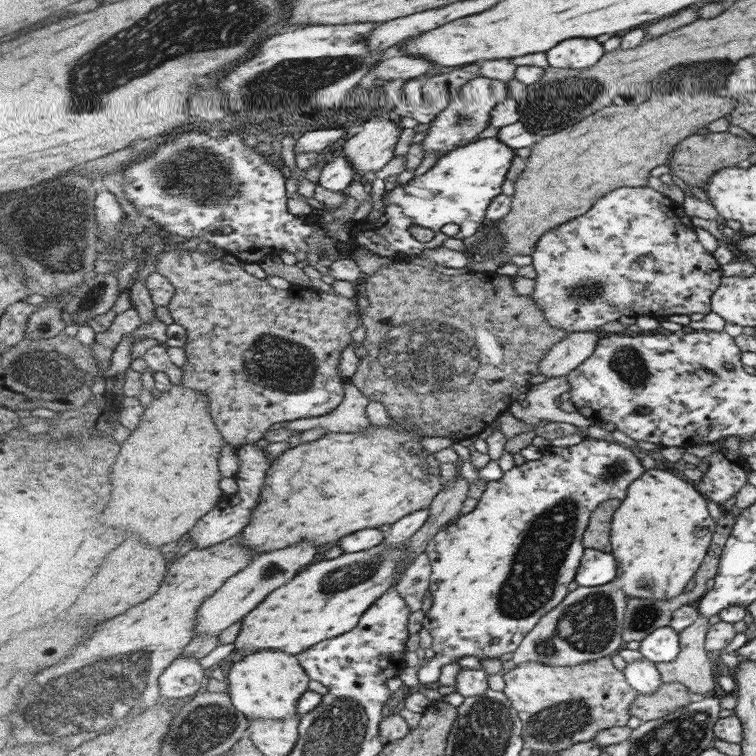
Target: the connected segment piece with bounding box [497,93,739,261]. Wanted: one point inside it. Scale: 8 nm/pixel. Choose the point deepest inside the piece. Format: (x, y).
(567, 173)

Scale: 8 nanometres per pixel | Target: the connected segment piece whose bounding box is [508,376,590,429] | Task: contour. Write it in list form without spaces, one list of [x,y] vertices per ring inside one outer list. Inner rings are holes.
[[[568,376],[548,378],[546,382],[536,384],[529,389],[529,392],[526,392],[528,407],[523,408],[516,401],[508,411],[514,418],[535,426],[545,422],[566,422],[573,423],[577,428],[585,429],[590,425],[590,421],[580,419],[573,411],[557,407],[557,398],[563,392],[570,392],[571,387]]]

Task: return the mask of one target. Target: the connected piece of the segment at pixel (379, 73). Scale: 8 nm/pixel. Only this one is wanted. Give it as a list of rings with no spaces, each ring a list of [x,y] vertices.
[[[397,56],[397,58],[389,58],[375,65],[374,74],[376,78],[383,80],[404,80],[414,79],[417,76],[423,76],[427,72],[431,72],[435,68],[435,64],[431,60],[425,60],[423,56]]]

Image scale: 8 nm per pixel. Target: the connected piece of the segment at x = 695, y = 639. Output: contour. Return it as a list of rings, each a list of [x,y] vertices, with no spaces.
[[[709,616],[700,617],[689,628],[680,632],[681,654],[676,661],[656,663],[663,683],[681,683],[693,693],[693,699],[711,695],[717,686],[715,678],[716,661],[706,649],[706,638],[709,632]]]

